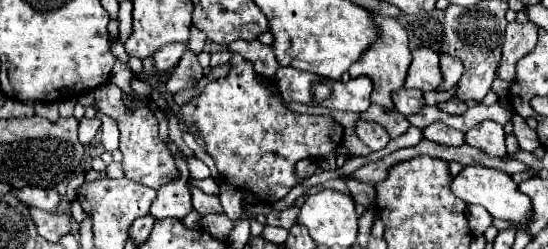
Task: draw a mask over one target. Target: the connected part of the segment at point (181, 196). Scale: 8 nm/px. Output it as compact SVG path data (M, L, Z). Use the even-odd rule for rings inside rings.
M174 155L174 159L180 172L180 180L168 182L166 186L158 188L158 196L150 206L150 216L154 216L156 220L184 218L188 212L192 212L190 190L186 186L186 180L189 179L187 164L178 155Z

